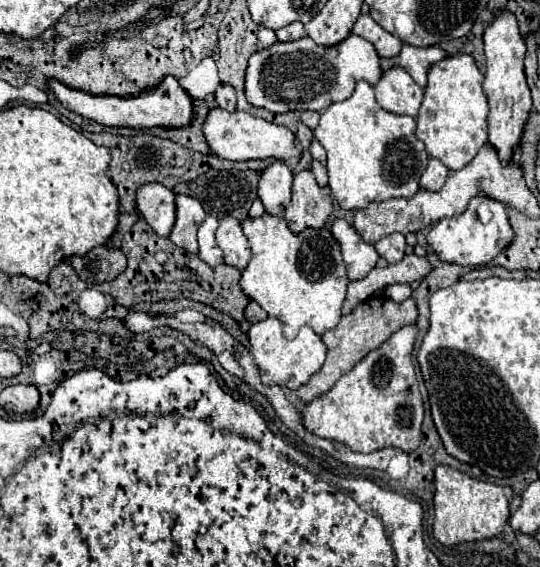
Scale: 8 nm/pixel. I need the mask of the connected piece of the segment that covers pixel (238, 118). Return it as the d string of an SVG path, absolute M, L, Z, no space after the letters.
M221 107L209 109L209 113L203 121L203 135L205 135L205 143L209 145L211 153L221 157L221 159L229 159L229 161L269 159L269 157L293 161L293 159L299 159L299 155L301 155L295 149L295 135L287 127L269 123L265 119L253 117L253 115L243 113L243 111L229 113Z

